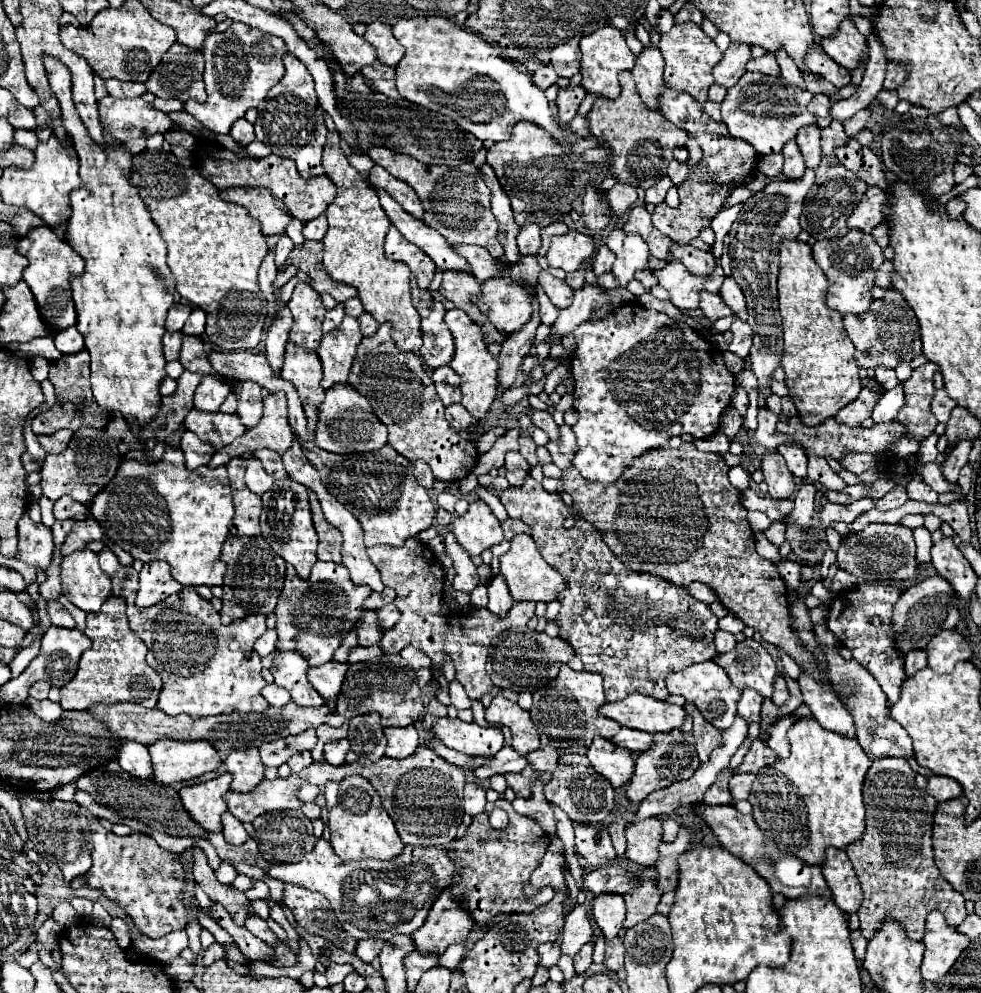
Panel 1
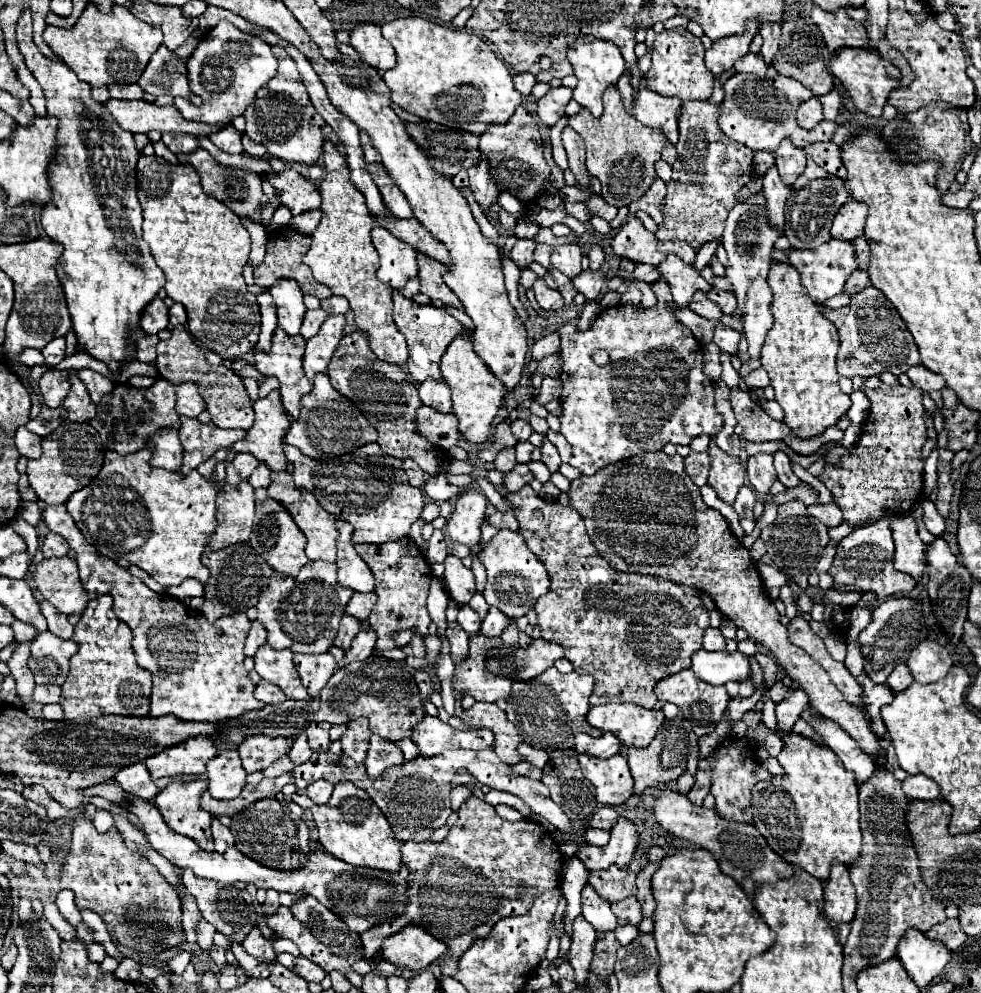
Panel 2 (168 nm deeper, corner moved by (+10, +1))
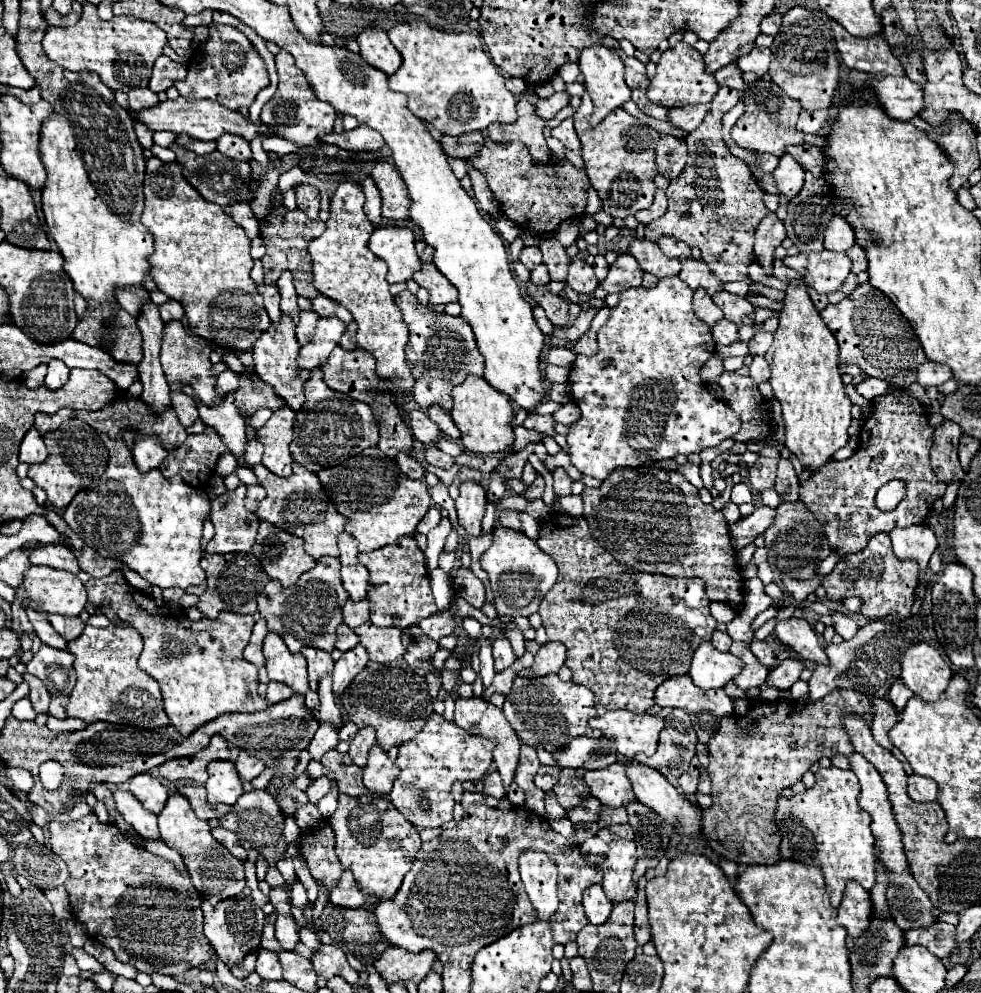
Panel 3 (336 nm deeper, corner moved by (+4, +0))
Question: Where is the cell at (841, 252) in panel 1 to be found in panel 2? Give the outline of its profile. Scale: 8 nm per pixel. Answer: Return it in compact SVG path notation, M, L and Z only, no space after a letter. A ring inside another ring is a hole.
M829 240L815 250L791 250L789 264L799 270L801 284L805 286L805 290L817 304L823 304L825 300L841 294L843 284L849 278L849 274L857 270L857 258L855 258L853 244L843 242L843 240Z

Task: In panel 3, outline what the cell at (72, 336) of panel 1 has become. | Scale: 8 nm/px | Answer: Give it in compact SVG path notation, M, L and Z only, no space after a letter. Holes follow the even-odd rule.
M51 359L49 361L49 371L47 371L47 377L45 377L45 385L49 389L59 389L59 387L65 385L67 379L69 379L69 367L63 365L63 361Z

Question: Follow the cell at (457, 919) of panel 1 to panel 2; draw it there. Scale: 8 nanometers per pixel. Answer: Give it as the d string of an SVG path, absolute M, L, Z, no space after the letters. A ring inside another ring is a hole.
M405 926L401 932L385 938L381 946L383 960L409 970L423 970L445 952L447 946L419 926Z

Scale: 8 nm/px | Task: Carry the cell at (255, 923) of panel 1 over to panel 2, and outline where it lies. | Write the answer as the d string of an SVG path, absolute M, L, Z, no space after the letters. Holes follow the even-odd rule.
M255 926L247 938L241 942L245 952L251 954L253 958L257 958L259 962L265 962L265 964L273 964L275 962L275 950L273 950L273 942L263 938L263 934L259 932L259 928Z

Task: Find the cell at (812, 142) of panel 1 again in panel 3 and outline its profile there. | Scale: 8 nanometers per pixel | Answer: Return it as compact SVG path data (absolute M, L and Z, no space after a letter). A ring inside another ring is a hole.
M785 153L781 157L777 169L773 171L773 177L775 177L779 191L783 195L787 195L789 199L793 199L801 191L803 175L805 175L805 169L797 161L793 161L793 157L789 153Z

